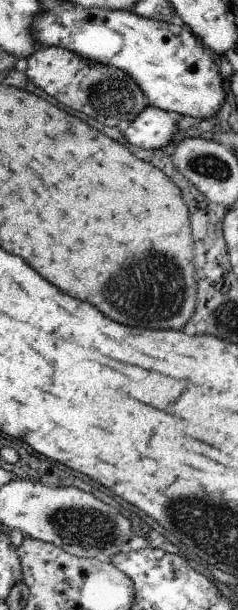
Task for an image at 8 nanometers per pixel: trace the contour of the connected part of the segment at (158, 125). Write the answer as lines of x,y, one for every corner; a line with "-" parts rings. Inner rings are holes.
152,106
142,111
124,132
130,144
136,144
140,148
150,148
150,150
164,148
172,142
174,134
176,134
176,118

